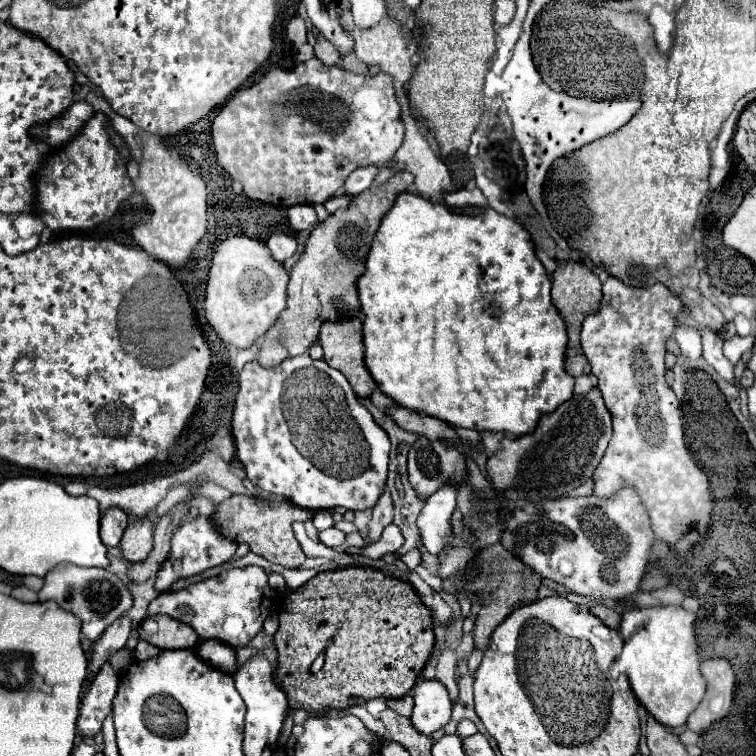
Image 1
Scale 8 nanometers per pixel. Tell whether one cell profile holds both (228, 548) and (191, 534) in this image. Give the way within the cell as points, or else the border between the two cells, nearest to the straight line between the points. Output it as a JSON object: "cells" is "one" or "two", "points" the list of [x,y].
{"cells":"one","points":[[220,545]]}

